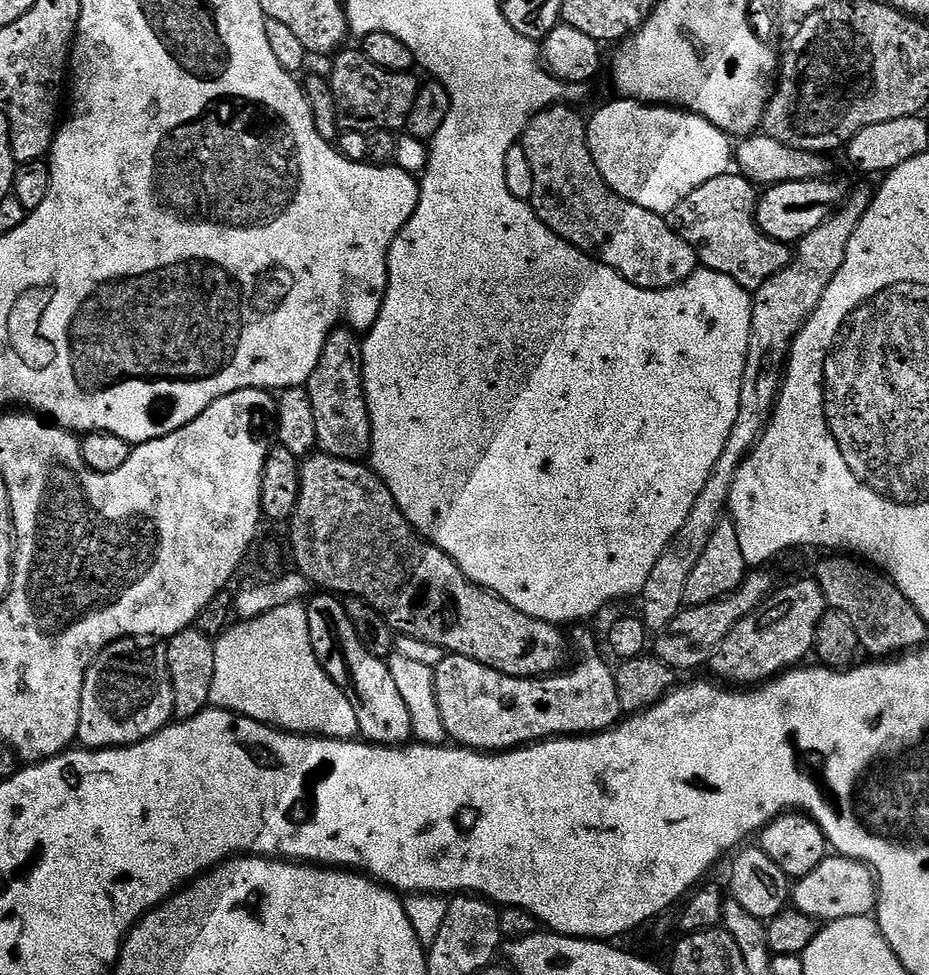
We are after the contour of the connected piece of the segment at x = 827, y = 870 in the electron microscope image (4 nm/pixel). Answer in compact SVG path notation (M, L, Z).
M829 854L810 874L791 885L790 904L817 922L872 916L876 911L876 874L860 860Z

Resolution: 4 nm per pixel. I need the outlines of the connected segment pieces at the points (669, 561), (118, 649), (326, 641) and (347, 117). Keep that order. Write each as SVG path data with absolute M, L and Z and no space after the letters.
M853 187L844 203L831 216L825 218L822 226L818 226L818 230L810 230L810 234L806 234L806 238L802 238L795 245L792 261L781 272L770 277L762 287L755 289L752 302L752 337L746 354L746 374L742 398L738 402L738 418L734 418L734 430L730 430L726 450L722 450L722 458L718 458L706 486L702 486L702 494L698 494L694 510L690 510L682 530L678 530L666 550L662 550L662 558L654 562L654 570L650 570L650 578L646 578L646 586L638 593L638 612L649 633L662 631L681 608L685 607L684 595L690 570L698 566L698 558L702 558L702 550L706 550L710 534L714 534L718 522L722 519L722 513L727 509L730 486L734 482L738 466L759 442L772 416L772 410L776 407L776 397L780 395L792 339L812 317L818 302L822 302L822 294L826 294L826 286L830 286L834 274L838 274L846 258L846 246L850 246L850 238L858 222L862 222L873 195L871 187Z
M128 636L107 644L89 664L80 695L76 740L85 749L125 748L167 728L173 719L174 692L170 686L164 648L146 636Z
M316 594L307 601L306 607L310 626L310 642L314 654L318 658L318 662L324 666L328 677L339 686L342 694L346 694L346 698L350 698L350 706L354 706L357 733L370 744L403 746L409 743L413 739L414 729L410 710L406 710L406 701L402 699L402 693L398 691L398 686L390 674L387 663L381 657L370 654L370 650L366 650L366 646L362 646L358 634L354 634L354 626L350 626L350 618L346 618L343 603L335 595Z
M362 50L335 53L330 83L334 90L334 102L338 110L338 122L345 132L377 132L383 128L400 130L407 125L408 115L420 92L421 81L406 72L387 72L382 66L374 66Z

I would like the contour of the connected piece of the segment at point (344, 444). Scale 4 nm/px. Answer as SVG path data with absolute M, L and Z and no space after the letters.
M337 326L326 338L318 366L314 366L314 374L310 374L306 385L314 410L316 448L328 456L357 462L372 451L372 427L364 397L363 353L361 337L347 326Z

